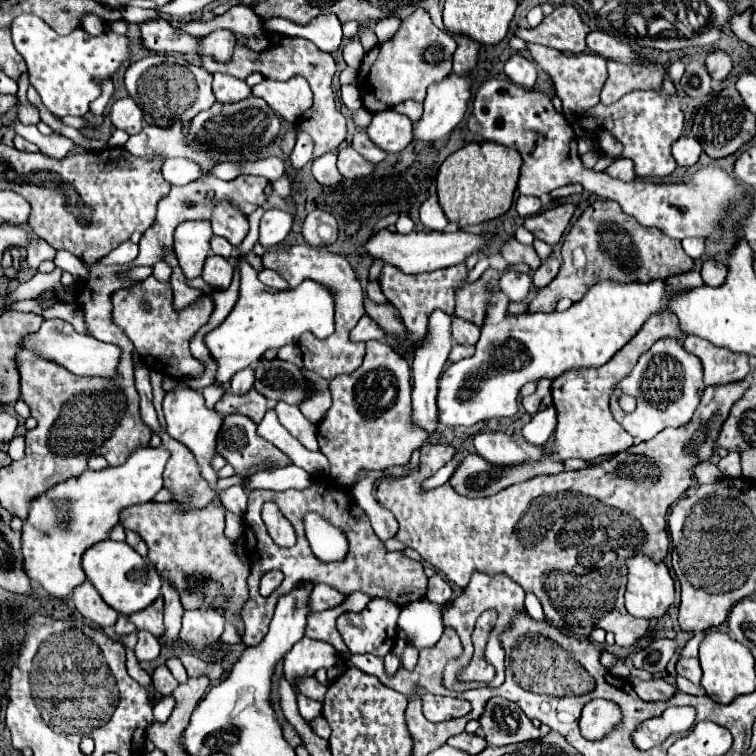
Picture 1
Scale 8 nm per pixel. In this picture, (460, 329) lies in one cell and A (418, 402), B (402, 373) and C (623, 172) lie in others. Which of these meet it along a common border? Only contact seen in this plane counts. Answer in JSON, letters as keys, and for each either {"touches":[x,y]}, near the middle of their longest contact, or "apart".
{"A":{"touches":[451,330]},"B":"apart","C":"apart"}

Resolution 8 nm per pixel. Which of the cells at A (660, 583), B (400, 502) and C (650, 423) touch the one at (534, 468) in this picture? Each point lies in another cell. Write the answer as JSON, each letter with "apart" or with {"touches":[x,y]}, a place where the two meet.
{"A":"apart","B":{"touches":[504,489]},"C":"apart"}

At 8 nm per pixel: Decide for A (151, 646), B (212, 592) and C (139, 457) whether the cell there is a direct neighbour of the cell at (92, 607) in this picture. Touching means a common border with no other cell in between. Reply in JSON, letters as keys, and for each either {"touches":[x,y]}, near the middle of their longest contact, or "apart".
{"A":"apart","B":"apart","C":{"touches":[77,586]}}

